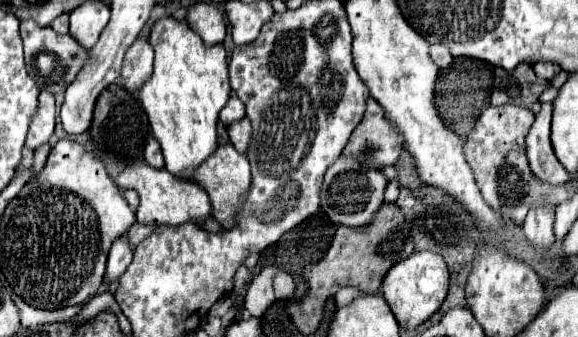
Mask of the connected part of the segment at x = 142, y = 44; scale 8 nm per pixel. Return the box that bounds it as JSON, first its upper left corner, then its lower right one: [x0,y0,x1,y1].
[118,37,154,91]

